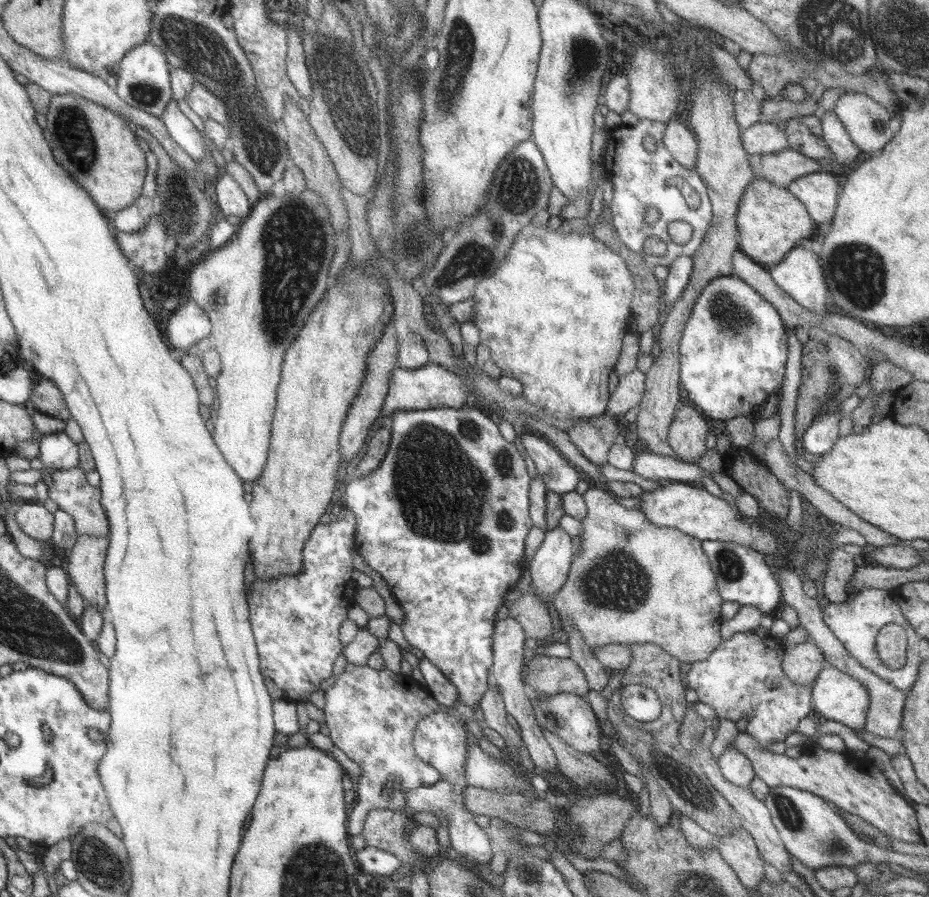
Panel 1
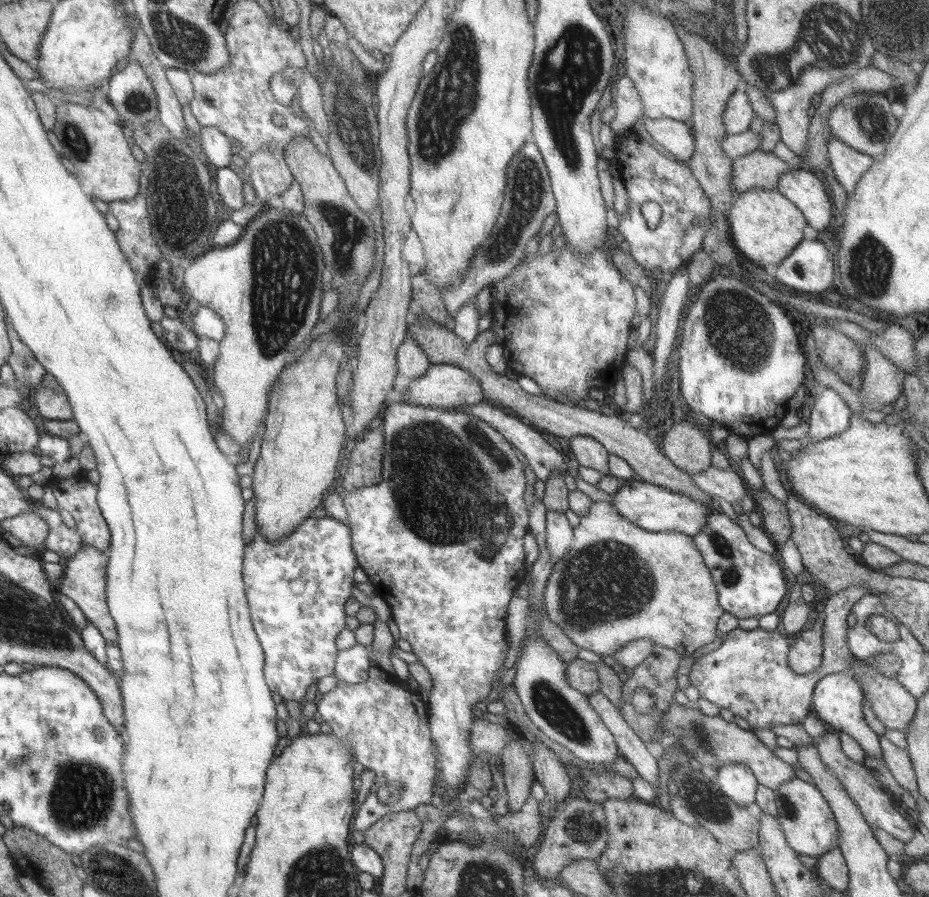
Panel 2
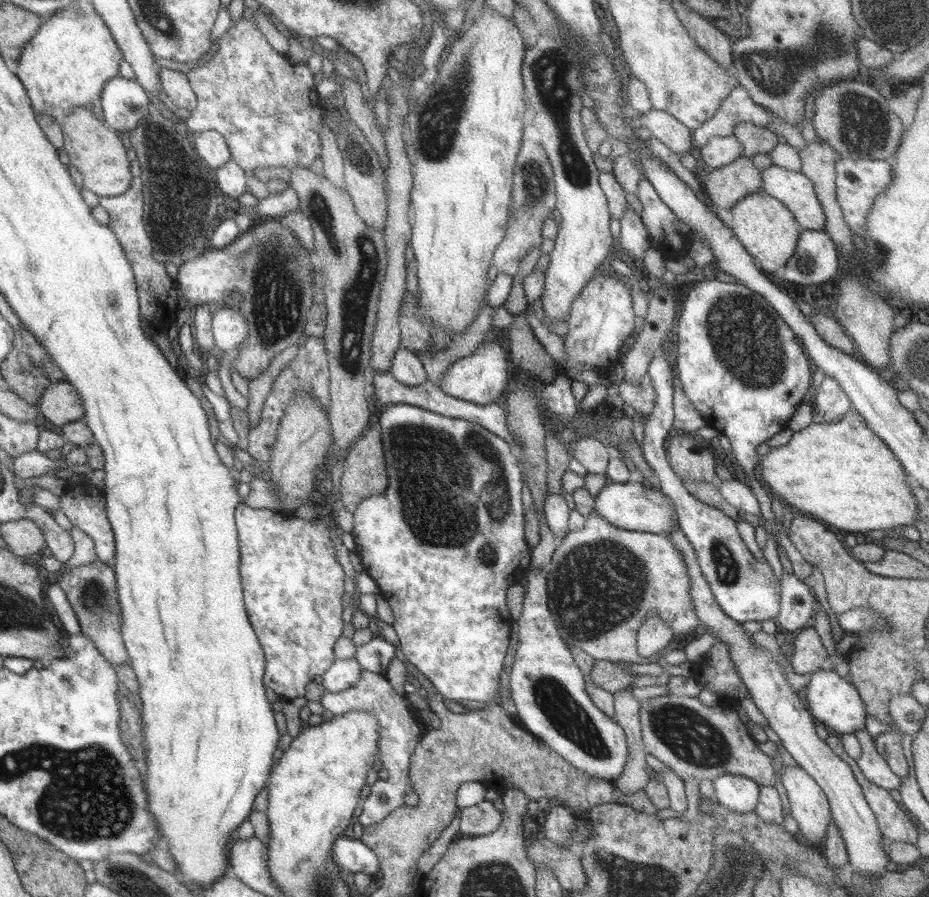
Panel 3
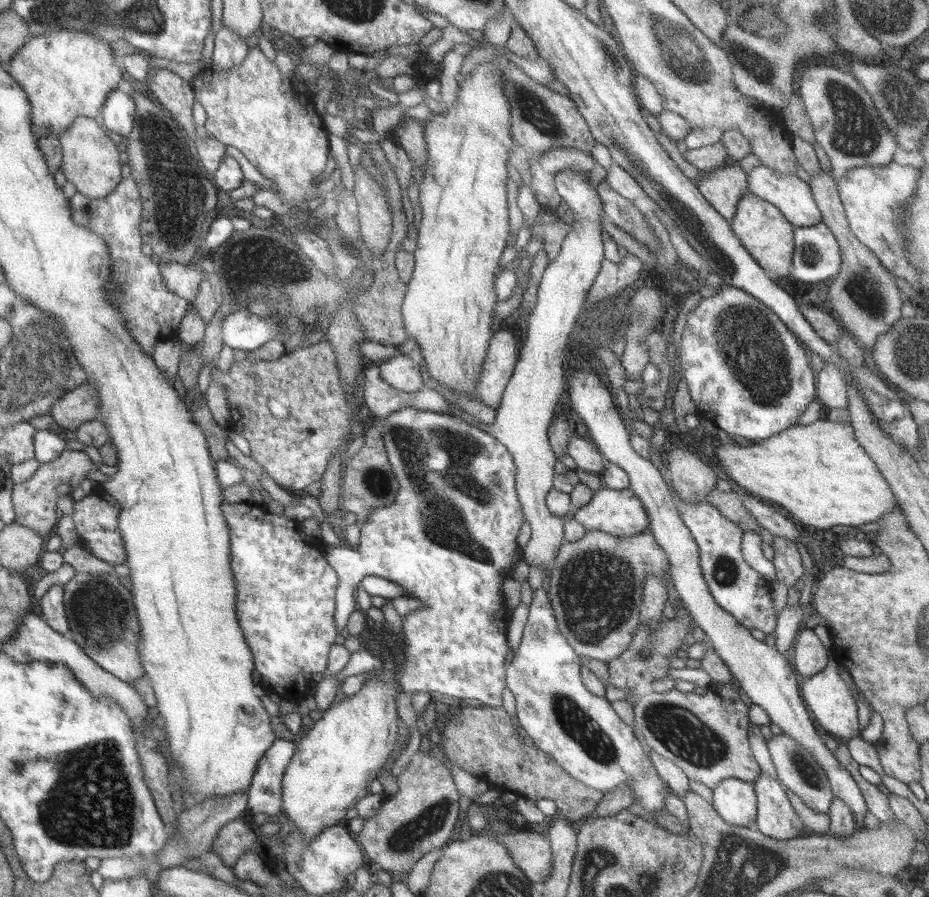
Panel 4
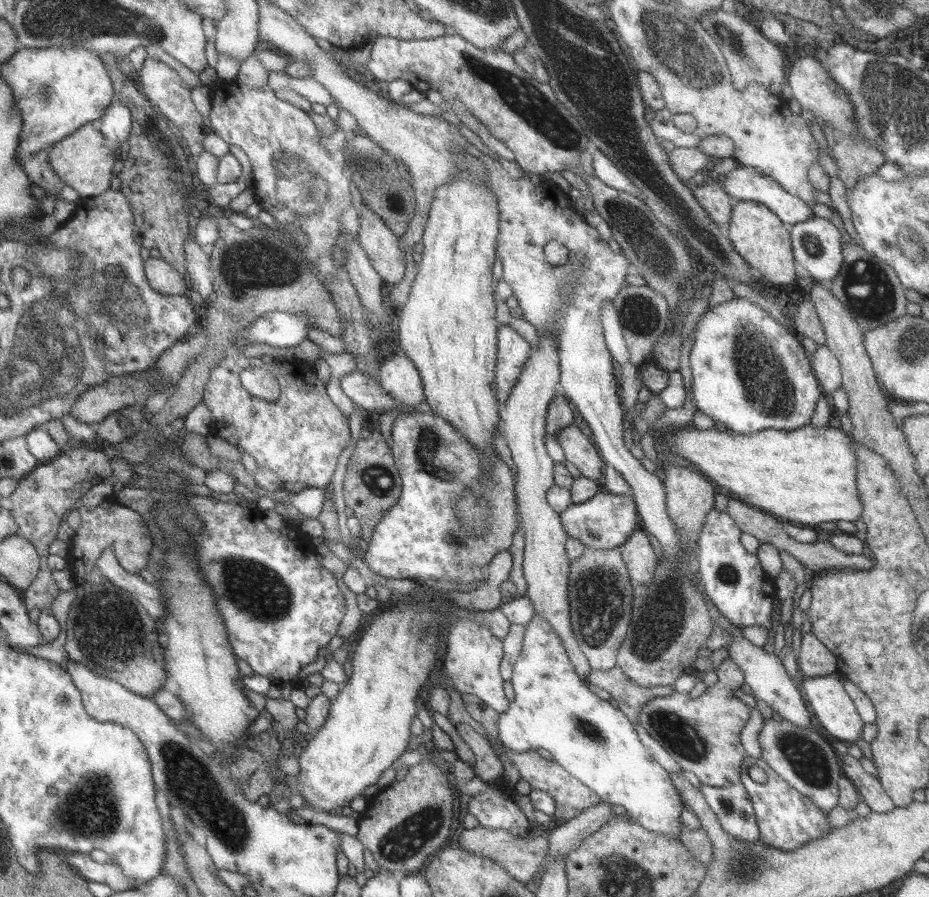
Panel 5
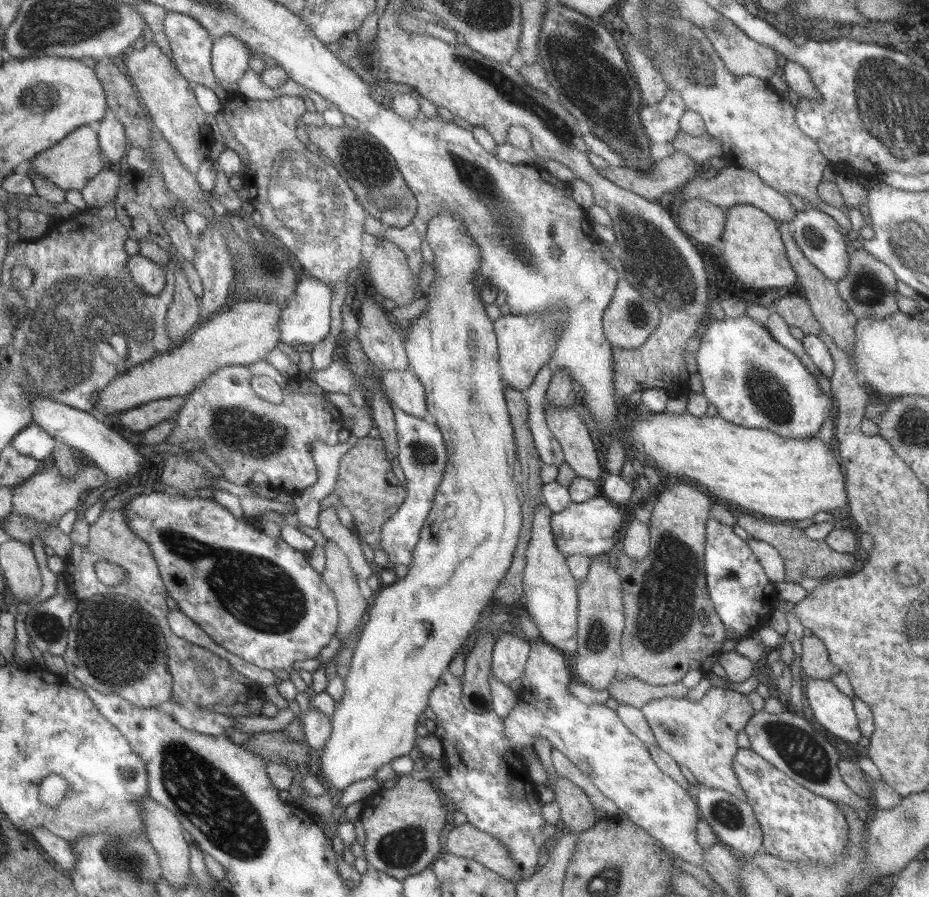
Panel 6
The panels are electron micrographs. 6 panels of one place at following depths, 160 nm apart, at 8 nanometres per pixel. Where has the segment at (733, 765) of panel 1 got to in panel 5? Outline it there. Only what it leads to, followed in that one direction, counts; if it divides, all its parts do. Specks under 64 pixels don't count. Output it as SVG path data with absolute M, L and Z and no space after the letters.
M741 782L720 788L701 783L699 791L705 796L720 826L730 836L746 842L760 839L752 801Z

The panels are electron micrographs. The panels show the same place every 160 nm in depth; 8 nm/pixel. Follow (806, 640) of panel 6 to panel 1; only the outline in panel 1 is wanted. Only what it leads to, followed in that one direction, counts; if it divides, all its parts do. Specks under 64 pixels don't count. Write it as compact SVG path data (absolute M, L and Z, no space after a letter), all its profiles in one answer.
M814 641L784 647L782 652L781 667L798 686L811 686L826 664L823 652Z

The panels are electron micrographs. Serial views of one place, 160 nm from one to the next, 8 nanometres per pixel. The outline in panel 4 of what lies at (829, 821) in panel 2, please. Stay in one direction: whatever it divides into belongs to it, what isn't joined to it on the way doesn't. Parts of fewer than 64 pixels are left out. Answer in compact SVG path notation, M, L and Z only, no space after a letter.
M786 733L772 735L767 740L767 746L771 754L771 761L777 770L778 780L788 790L792 790L796 796L799 796L808 808L814 809L814 812L818 814L827 813L835 794L831 782L827 779L826 771L823 771L820 763L817 763L815 756L811 755L807 748L798 744L795 738Z

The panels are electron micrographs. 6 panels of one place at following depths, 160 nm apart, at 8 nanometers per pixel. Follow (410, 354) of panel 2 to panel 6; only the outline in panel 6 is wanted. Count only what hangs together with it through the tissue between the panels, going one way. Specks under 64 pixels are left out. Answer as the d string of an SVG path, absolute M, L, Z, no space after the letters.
M410 368L407 370L383 370L382 382L387 396L404 412L421 417L428 414L428 401L425 397L424 385L418 380Z

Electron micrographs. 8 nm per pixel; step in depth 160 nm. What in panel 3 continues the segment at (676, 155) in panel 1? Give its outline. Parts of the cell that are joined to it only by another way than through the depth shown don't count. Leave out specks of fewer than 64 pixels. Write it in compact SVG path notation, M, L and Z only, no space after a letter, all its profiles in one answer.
M653 109L642 114L640 119L626 118L626 122L635 130L648 128L651 138L660 140L674 153L686 154L692 148L692 131L668 112Z

